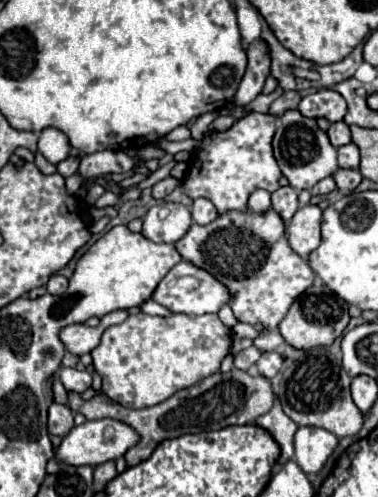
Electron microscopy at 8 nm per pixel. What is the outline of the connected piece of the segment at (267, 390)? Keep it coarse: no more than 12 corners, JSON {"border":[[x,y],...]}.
{"border":[[232,368],[150,408],[104,392],[68,406],[88,420],[116,418],[142,440],[128,466],[162,440],[254,424],[272,408],[270,380]]}

